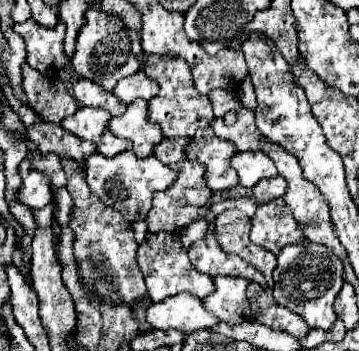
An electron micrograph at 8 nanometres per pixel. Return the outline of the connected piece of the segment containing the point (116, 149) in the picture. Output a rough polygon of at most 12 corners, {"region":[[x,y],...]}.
{"region":[[80,106],[62,126],[112,158],[130,142],[108,130],[112,116]]}

